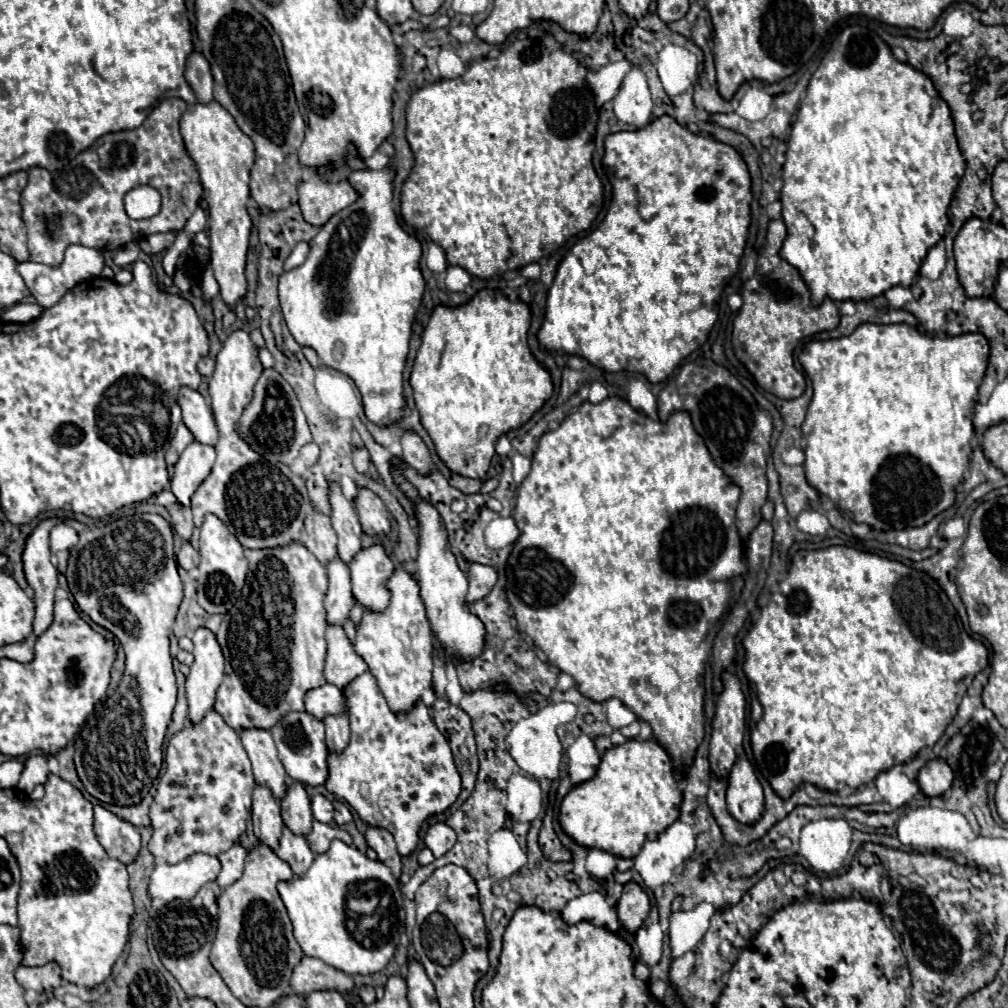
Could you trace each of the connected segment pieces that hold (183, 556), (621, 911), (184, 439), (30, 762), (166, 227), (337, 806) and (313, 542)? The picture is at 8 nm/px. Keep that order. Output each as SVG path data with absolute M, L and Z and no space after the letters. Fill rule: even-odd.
M184 542L180 552L178 552L178 564L184 568L184 570L192 570L196 568L200 562L200 556L198 556L198 550L192 548L190 542Z
M628 882L624 884L622 898L616 904L616 912L618 912L620 924L628 932L636 932L650 912L650 900L636 882Z
M180 424L178 430L176 430L176 434L174 434L174 438L170 440L170 446L168 446L168 452L166 452L166 464L168 464L168 468L172 468L172 466L176 464L180 452L182 452L192 440L194 440L192 432L190 432L184 424Z
M30 756L24 764L24 772L20 776L18 788L24 790L26 794L30 794L34 790L34 786L44 784L48 778L50 770L48 770L48 762L44 756Z
M166 98L152 110L152 114L144 120L142 126L138 126L134 130L122 130L122 132L112 132L112 134L100 136L68 168L64 168L60 172L48 172L46 168L30 168L28 170L28 186L24 188L22 198L20 198L22 222L26 224L26 232L28 232L30 260L56 268L62 264L62 254L64 254L66 246L70 246L70 244L82 244L82 246L106 252L106 250L118 250L124 244L142 240L150 234L182 230L186 220L198 208L198 200L202 196L200 182L192 180L190 174L186 172L186 170L192 170L192 164L190 164L192 158L188 156L182 136L180 136L180 130L178 130L178 122L180 122L180 116L184 114L186 106L188 104L180 98ZM142 184L148 184L160 192L162 208L160 208L160 214L156 214L148 220L132 220L132 218L128 218L128 214L124 210L124 196L126 196L126 192L130 192ZM50 214L62 216L60 226L56 228L58 234L54 240L44 236L42 218L50 216Z
M334 802L334 810L336 810L334 820L336 820L338 826L348 824L348 822L352 820L352 812L350 812L350 808L348 808L344 802Z
M316 510L308 514L304 518L302 542L322 564L332 560L332 556L336 556L336 532L330 524L330 516Z

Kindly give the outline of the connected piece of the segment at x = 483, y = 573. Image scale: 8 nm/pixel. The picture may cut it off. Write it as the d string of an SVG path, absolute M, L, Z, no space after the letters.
M472 562L470 570L468 570L470 588L468 588L466 602L470 604L470 602L476 602L476 600L482 600L492 590L496 580L498 580L498 574L496 574L496 570L492 566Z

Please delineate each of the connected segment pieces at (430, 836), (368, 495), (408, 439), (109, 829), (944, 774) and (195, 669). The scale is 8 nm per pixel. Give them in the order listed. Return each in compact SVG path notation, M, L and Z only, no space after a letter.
M436 822L428 828L424 842L432 850L432 854L436 858L440 858L440 856L444 856L444 852L448 852L456 844L456 832L448 824Z
M358 488L354 508L360 520L360 526L370 536L380 536L390 532L390 514L386 512L384 502L368 488Z
M406 430L400 438L400 444L402 444L402 458L416 470L420 470L422 474L428 474L430 470L434 470L434 464L430 460L430 452L426 448L426 444L422 442L422 438L412 432L412 430Z
M100 804L94 806L94 834L106 854L122 864L130 864L140 850L138 830Z
M930 760L926 762L920 772L918 772L918 786L922 790L924 796L932 798L932 796L942 796L950 786L952 786L952 770L948 768L948 764L944 764L944 760Z
M204 626L192 632L194 642L194 664L186 678L188 696L188 718L192 722L200 720L208 708L214 706L216 690L224 676L224 656L216 640L216 634Z

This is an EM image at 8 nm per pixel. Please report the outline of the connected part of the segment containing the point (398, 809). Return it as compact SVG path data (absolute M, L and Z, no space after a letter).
M370 672L352 680L342 692L350 712L350 742L340 754L328 752L328 780L324 786L328 792L334 792L338 800L350 804L366 824L386 828L396 840L398 854L408 856L416 850L422 822L432 814L444 812L460 794L460 774L454 766L450 746L444 734L436 728L422 700L418 700L408 712L392 712Z

